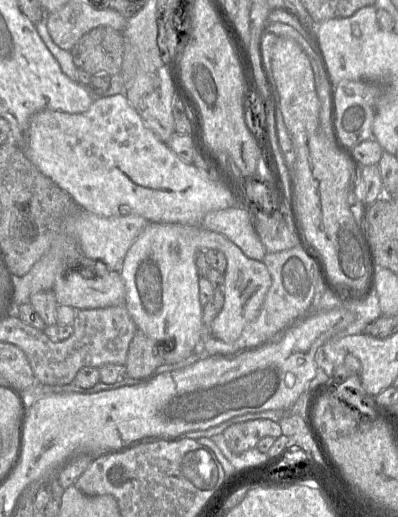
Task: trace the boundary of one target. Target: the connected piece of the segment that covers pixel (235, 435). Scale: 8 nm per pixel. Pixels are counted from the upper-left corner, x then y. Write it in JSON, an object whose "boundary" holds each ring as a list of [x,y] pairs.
{"boundary":[[[262,418],[233,424],[225,429],[223,435],[230,450],[240,454],[255,448],[263,437],[280,437],[282,431],[278,422]]]}

